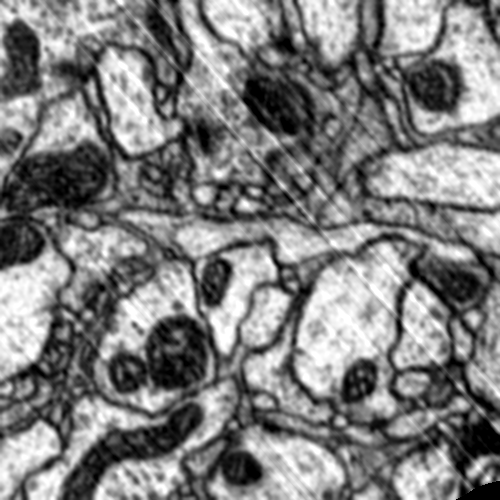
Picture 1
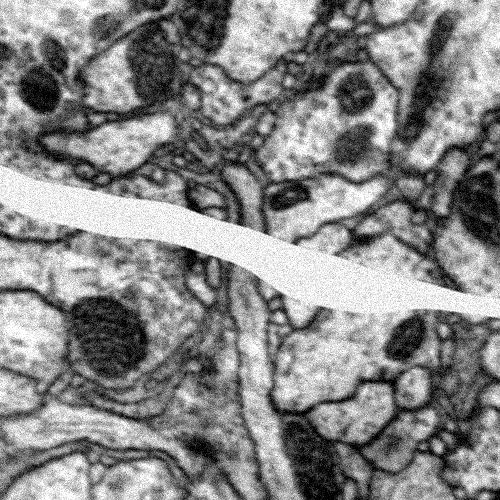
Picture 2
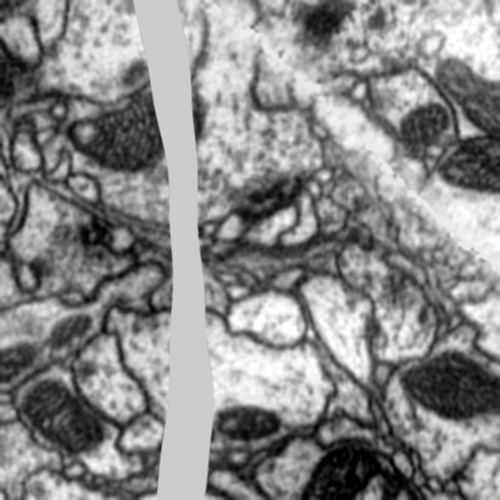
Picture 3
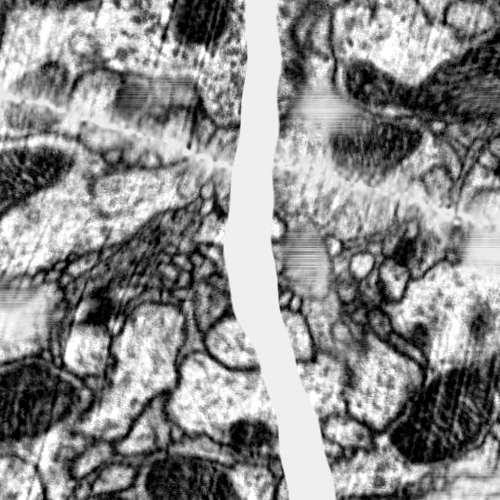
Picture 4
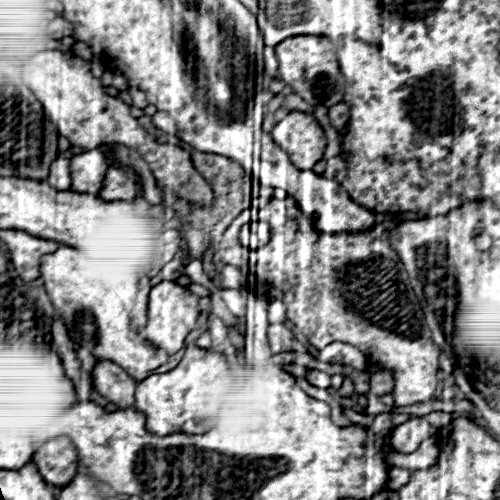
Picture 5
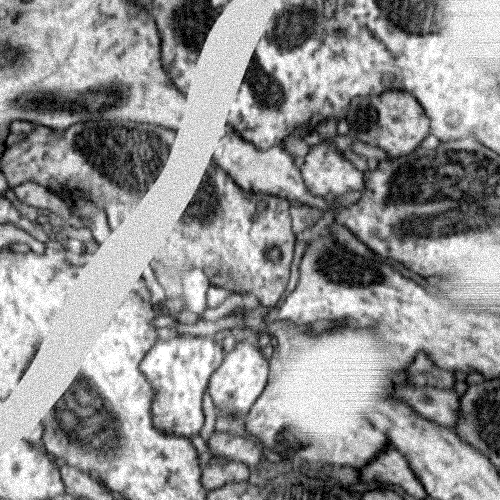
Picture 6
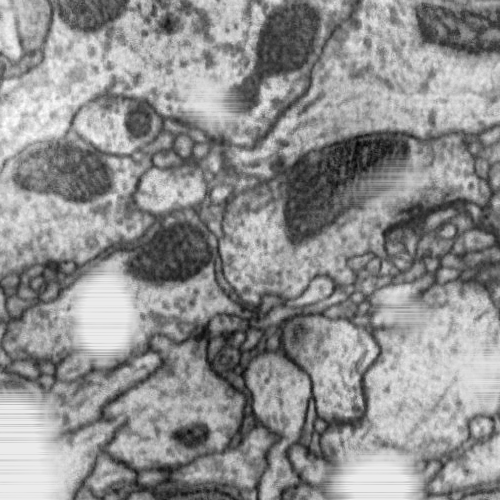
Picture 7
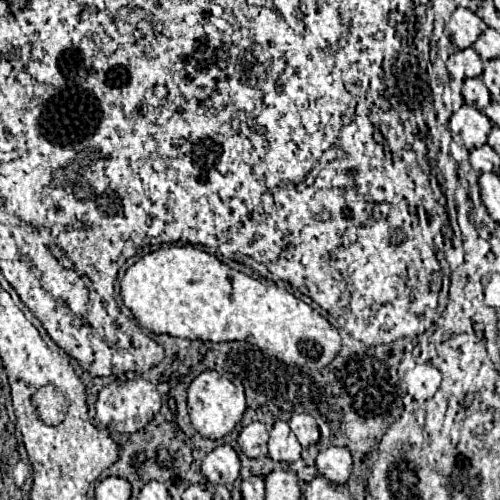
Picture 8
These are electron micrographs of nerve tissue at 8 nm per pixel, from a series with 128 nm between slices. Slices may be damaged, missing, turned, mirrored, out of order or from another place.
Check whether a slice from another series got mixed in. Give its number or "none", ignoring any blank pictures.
8

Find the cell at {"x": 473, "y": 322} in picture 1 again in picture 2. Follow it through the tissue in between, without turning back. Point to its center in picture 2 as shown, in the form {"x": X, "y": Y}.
{"x": 350, "y": 491}

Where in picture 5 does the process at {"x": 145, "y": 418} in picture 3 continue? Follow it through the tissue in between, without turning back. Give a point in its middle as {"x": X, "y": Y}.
{"x": 113, "y": 384}

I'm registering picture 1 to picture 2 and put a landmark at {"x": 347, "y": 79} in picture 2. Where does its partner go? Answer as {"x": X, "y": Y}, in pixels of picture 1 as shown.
{"x": 115, "y": 370}

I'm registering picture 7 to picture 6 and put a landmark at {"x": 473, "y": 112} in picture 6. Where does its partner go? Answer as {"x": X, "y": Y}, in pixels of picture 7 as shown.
{"x": 37, "y": 105}

